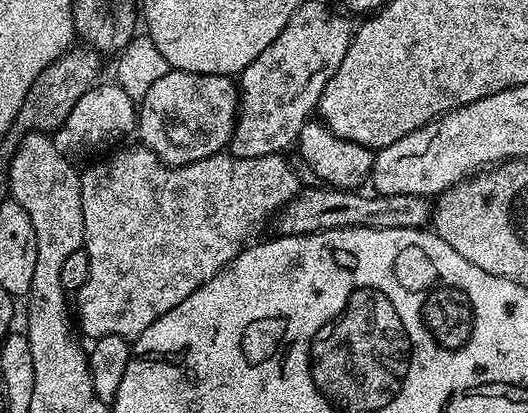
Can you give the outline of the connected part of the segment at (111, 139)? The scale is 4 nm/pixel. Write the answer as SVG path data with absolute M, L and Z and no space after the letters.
M97 84L91 90L87 90L82 96L82 100L78 100L78 104L74 104L74 112L70 112L70 116L66 116L63 124L56 129L54 141L58 152L65 158L77 160L76 158L84 158L87 154L97 153L96 155L99 155L101 152L123 143L125 141L123 138L131 130L133 133L137 129L137 103L117 84L104 85Z

